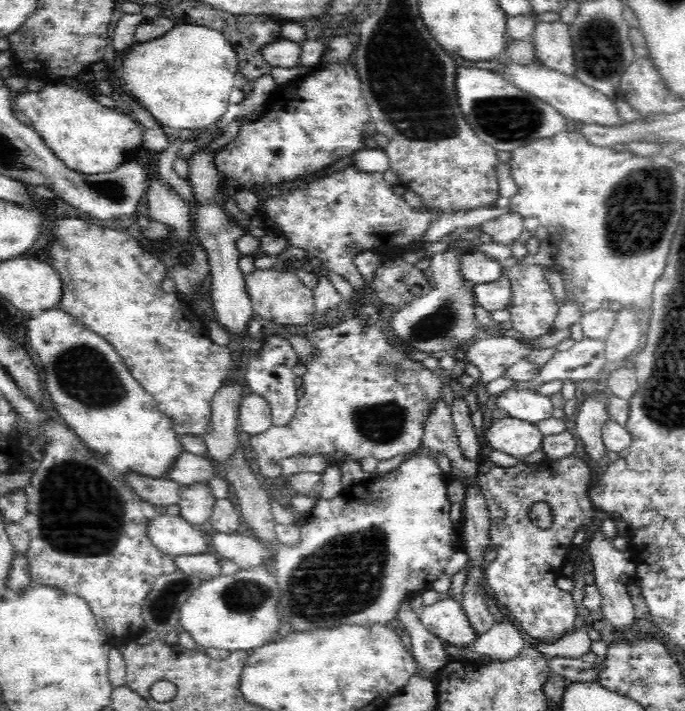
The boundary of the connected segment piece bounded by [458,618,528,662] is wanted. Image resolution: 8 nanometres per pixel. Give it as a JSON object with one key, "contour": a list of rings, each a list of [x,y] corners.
{"contour":[[[507,618],[495,622],[484,634],[480,635],[475,644],[460,647],[464,652],[486,654],[491,661],[507,661],[513,659],[528,643],[524,641],[520,629]]]}

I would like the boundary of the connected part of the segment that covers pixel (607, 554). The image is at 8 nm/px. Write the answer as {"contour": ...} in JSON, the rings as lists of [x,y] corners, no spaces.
{"contour":[[[597,528],[596,534],[589,543],[589,553],[594,566],[593,583],[599,588],[602,593],[601,610],[605,617],[605,622],[612,624],[616,629],[621,631],[624,628],[630,628],[634,622],[634,604],[630,601],[627,585],[620,582],[620,576],[626,574],[628,576],[636,575],[636,565],[634,564],[635,556],[630,551],[621,552],[617,550],[610,540],[607,540],[600,528]]]}

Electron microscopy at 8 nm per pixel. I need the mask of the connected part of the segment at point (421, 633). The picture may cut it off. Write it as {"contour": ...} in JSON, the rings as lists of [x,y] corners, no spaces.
{"contour":[[[418,592],[401,602],[396,620],[398,621],[398,624],[401,626],[401,628],[406,630],[406,632],[408,632],[410,635],[412,654],[414,655],[415,661],[417,662],[417,666],[421,668],[419,675],[428,679],[429,676],[435,674],[435,671],[438,671],[439,668],[442,668],[448,662],[450,657],[444,651],[444,641],[442,641],[440,638],[437,638],[432,631],[429,631],[421,623],[421,620],[419,619],[419,612],[414,613],[414,611],[410,609],[410,601],[413,599],[413,597],[421,593],[422,592]]]}

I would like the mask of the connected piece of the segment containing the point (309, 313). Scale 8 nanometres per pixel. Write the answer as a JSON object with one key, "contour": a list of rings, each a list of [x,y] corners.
{"contour":[[[255,269],[245,275],[245,285],[254,313],[262,318],[281,325],[314,325],[316,305],[313,289],[306,287],[294,273],[287,270]]]}

